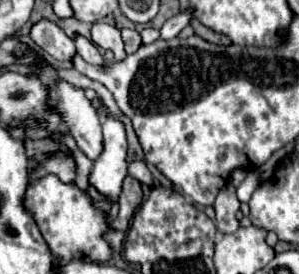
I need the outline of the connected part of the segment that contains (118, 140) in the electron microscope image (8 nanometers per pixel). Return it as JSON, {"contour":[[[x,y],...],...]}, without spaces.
{"contour":[[[107,117],[103,121],[103,153],[93,163],[89,173],[89,185],[107,197],[107,201],[119,201],[123,179],[127,177],[127,139],[123,123]]]}

